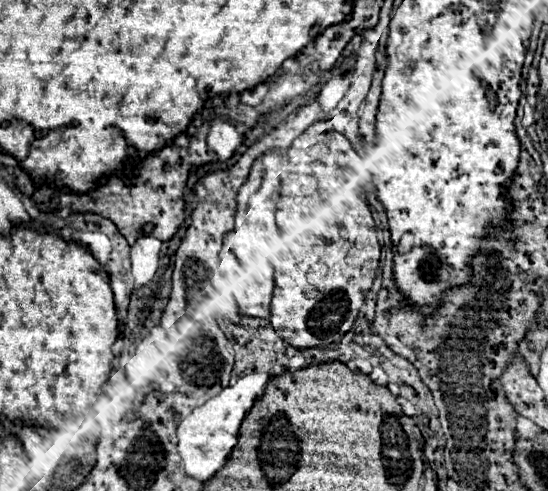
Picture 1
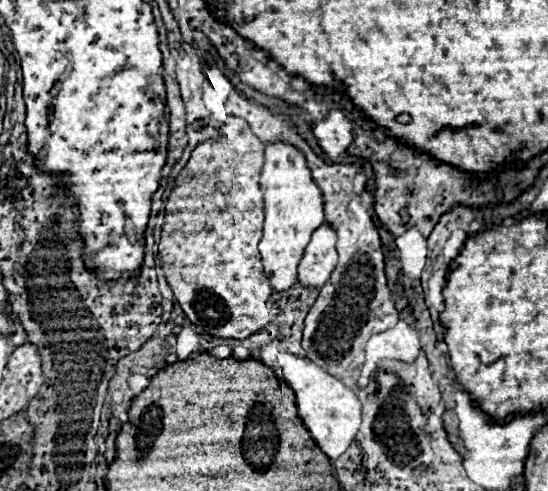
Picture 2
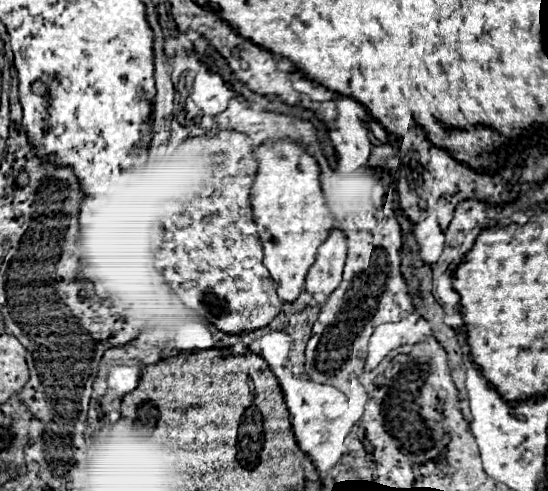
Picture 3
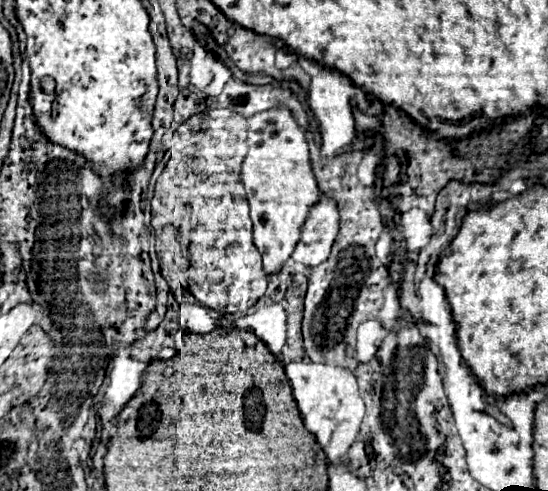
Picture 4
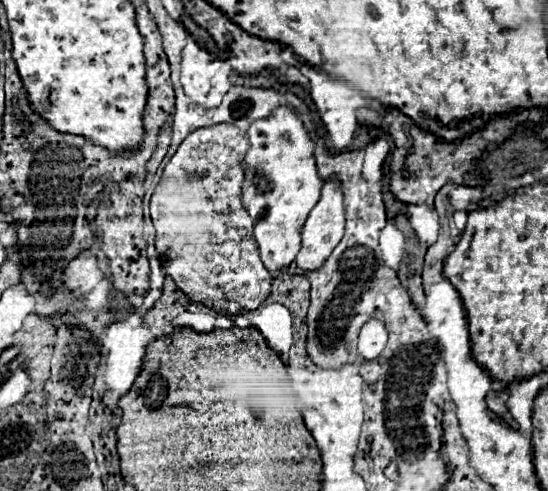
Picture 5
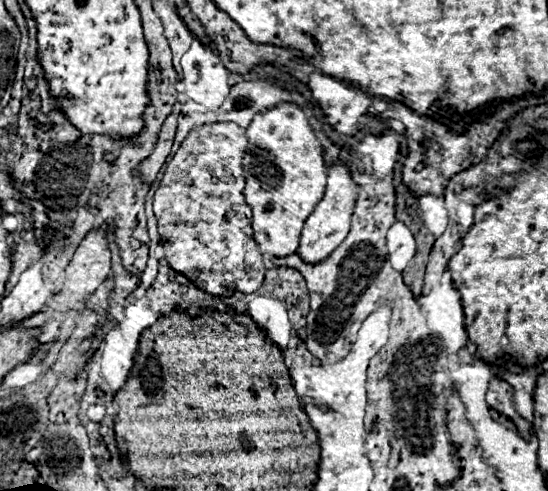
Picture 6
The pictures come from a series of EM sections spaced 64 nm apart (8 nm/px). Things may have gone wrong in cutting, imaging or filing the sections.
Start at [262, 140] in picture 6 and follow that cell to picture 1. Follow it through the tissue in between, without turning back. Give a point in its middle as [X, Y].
[251, 238]

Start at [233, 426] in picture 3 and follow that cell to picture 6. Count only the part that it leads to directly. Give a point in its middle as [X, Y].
[216, 413]

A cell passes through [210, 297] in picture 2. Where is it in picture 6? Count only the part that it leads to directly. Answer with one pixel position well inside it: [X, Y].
[208, 232]

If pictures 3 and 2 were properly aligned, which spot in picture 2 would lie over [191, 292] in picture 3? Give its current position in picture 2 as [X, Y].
[188, 293]

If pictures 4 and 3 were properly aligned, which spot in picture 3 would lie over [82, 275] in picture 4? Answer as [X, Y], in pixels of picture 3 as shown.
[59, 282]

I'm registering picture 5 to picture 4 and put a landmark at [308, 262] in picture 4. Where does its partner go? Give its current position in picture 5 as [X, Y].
[311, 271]

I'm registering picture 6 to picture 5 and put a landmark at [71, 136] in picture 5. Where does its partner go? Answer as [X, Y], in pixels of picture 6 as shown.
[80, 139]

